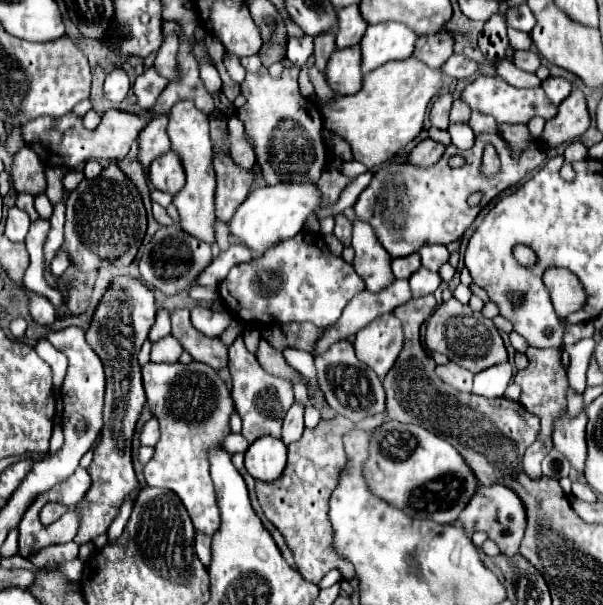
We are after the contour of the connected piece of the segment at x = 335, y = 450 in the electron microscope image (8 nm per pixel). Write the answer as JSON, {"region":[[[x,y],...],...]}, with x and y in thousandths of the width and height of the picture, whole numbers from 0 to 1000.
{"region":[[[570,689],[551,699],[531,699],[521,712],[507,709],[494,732],[478,736],[478,769],[464,792],[451,798],[425,795],[428,831],[444,861],[451,861],[474,888],[478,904],[488,914],[494,944],[504,957],[531,964],[531,957],[554,937],[561,937],[574,960],[587,954],[587,937],[567,917],[554,911],[554,878],[544,858],[544,825],[561,798],[561,782],[574,765],[567,722],[590,702]]]}

